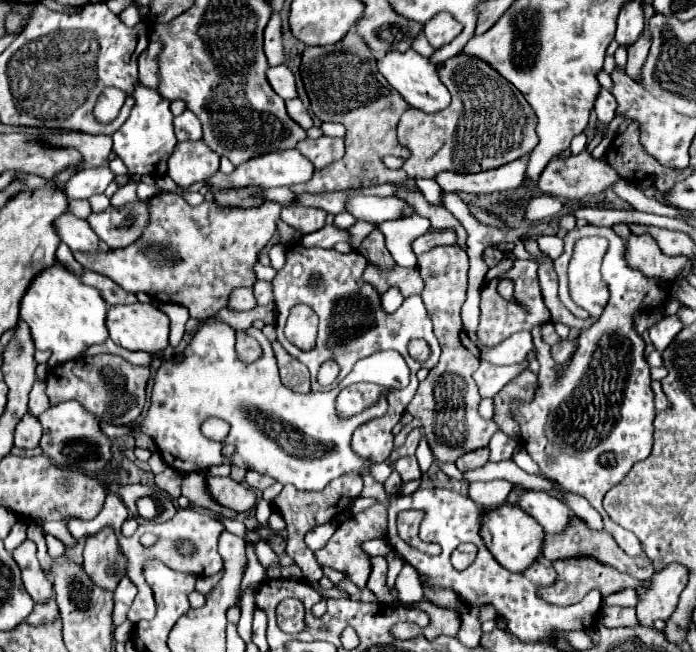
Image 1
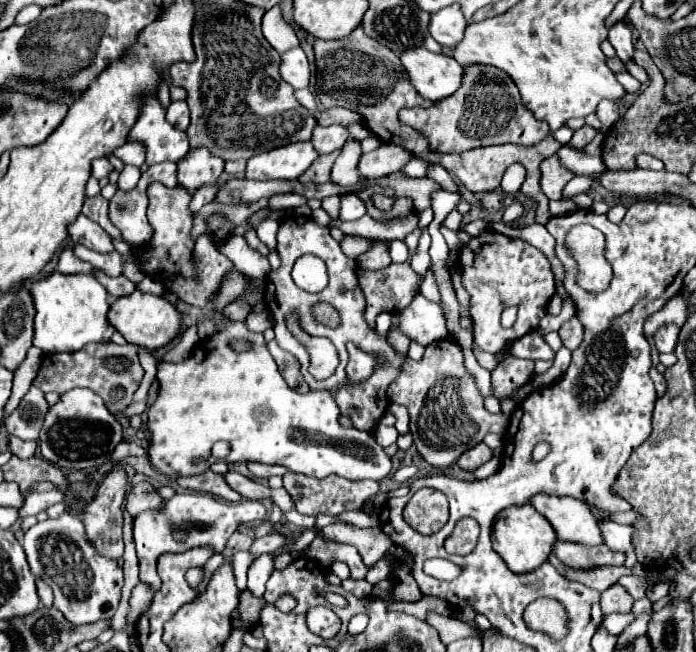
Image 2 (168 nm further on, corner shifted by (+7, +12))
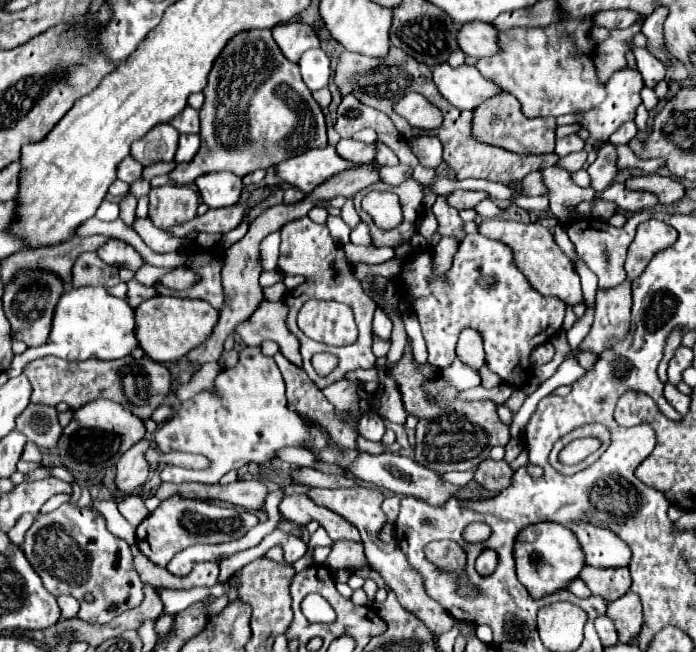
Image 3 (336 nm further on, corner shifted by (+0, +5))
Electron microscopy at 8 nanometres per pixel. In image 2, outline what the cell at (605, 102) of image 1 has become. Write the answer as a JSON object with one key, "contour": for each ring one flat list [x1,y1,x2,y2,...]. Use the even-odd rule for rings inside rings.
{"contour":[[602,100,596,108,596,116,602,122,602,132,606,132,610,126,614,126,620,120,620,112,618,112,618,104,614,100]]}

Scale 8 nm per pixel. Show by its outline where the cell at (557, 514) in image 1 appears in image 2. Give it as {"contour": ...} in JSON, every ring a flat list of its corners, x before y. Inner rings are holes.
{"contour":[[532,496,530,502,554,528,558,540,580,542,584,546,600,546,604,540,596,526,596,518,588,506,568,496]]}

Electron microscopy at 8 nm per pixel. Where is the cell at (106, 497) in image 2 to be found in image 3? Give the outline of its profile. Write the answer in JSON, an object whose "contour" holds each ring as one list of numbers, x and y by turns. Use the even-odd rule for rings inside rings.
{"contour":[[141,439,135,443,123,457,117,461,117,487,123,493,131,493,147,481,149,461,145,459,145,451,151,447,149,439]]}

